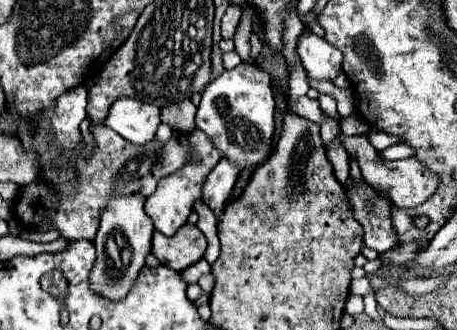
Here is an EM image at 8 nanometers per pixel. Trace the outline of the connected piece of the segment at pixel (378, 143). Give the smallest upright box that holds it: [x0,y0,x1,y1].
[368,131,402,153]

